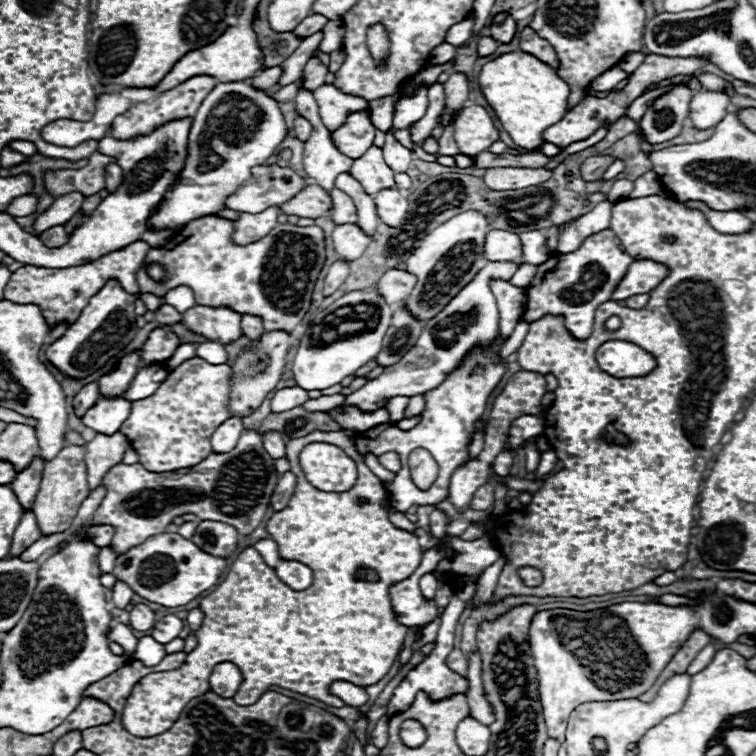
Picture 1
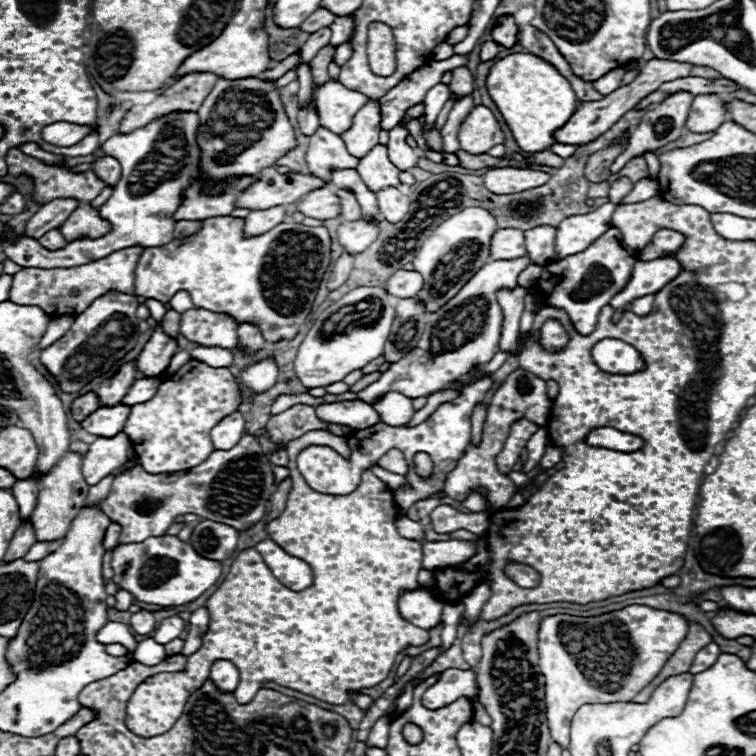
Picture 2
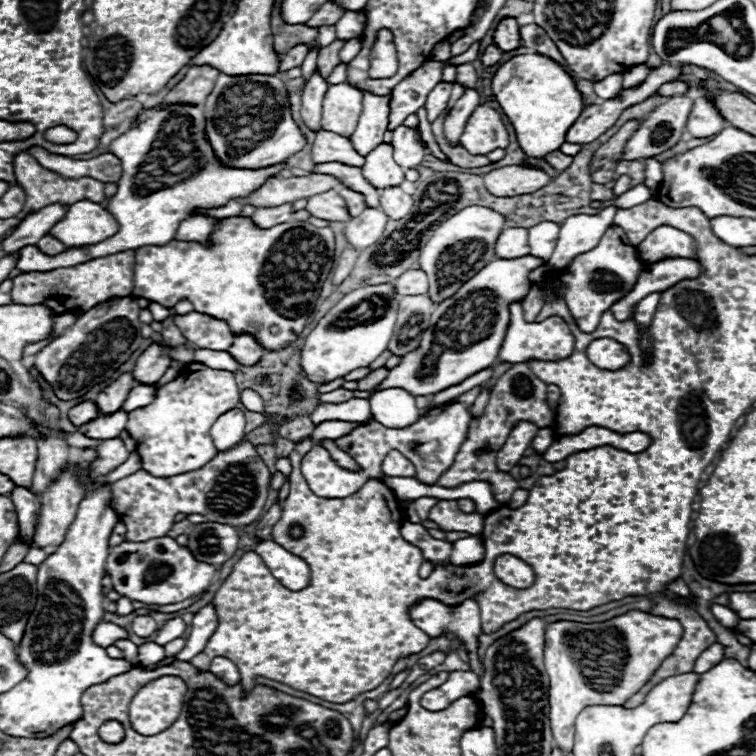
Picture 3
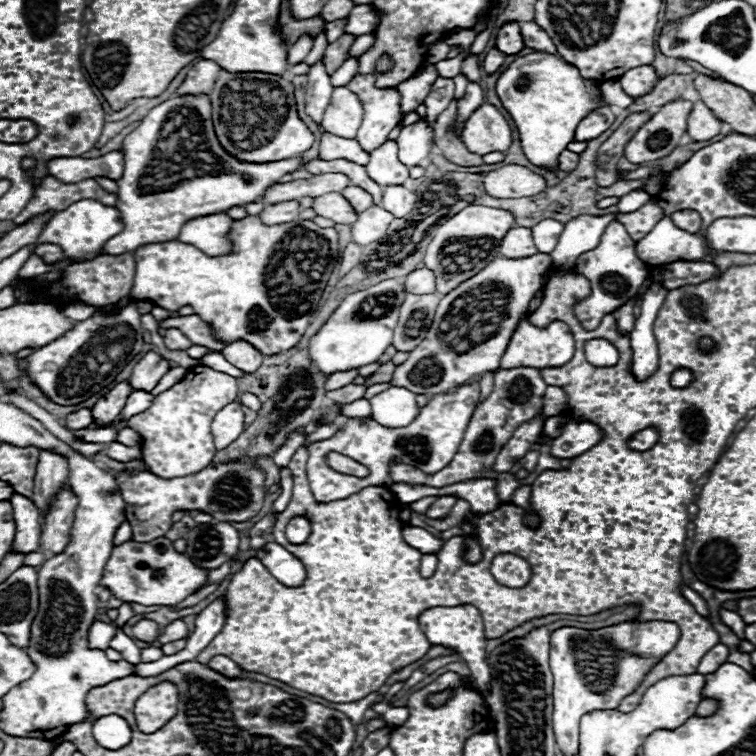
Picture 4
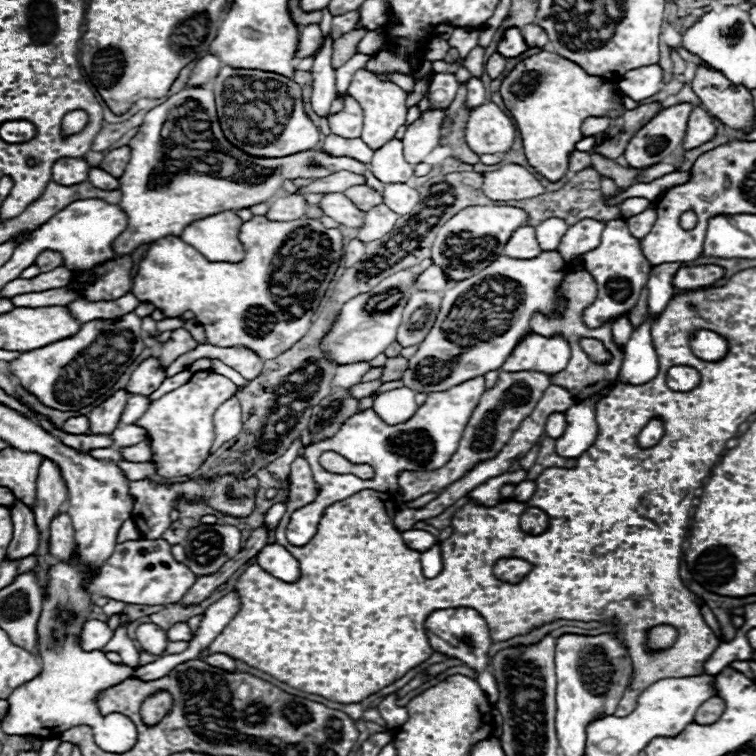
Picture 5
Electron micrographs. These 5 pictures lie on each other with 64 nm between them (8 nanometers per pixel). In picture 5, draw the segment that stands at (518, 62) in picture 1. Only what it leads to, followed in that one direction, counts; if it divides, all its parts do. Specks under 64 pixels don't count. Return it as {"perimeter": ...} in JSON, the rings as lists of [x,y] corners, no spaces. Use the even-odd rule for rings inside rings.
{"perimeter":[[[538,52],[526,60],[522,60],[502,82],[500,94],[504,98],[506,108],[510,110],[512,118],[516,120],[516,126],[520,130],[522,142],[524,142],[524,154],[530,162],[530,166],[542,174],[550,182],[558,182],[568,172],[568,156],[576,150],[576,144],[584,140],[582,136],[582,122],[590,116],[610,116],[614,110],[624,112],[622,92],[618,90],[618,84],[612,80],[602,80],[598,76],[588,76],[578,64],[558,56],[556,52]]]}

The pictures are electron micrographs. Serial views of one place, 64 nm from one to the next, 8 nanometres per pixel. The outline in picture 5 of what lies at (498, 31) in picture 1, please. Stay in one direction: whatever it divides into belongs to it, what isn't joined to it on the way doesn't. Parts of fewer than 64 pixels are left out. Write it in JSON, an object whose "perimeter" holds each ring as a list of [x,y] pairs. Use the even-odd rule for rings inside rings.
{"perimeter":[[[508,28],[504,32],[500,44],[498,44],[498,52],[502,56],[506,56],[506,58],[516,58],[526,50],[528,50],[528,46],[526,46],[526,42],[524,42],[524,38],[522,38],[518,28]]]}

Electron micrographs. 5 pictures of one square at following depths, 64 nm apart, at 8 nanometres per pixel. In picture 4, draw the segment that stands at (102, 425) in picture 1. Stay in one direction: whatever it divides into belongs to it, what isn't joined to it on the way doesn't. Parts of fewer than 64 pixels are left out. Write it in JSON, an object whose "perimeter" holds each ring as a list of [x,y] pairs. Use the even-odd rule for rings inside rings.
{"perimeter":[[[90,426],[84,430],[76,430],[74,436],[82,442],[92,442],[92,444],[110,444],[116,440],[116,426],[106,426],[106,428],[98,428],[98,426]]]}

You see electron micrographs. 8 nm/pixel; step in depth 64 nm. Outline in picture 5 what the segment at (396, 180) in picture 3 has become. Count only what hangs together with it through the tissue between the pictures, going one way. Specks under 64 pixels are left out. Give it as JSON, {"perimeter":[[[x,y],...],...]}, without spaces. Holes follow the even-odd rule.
{"perimeter":[[[394,138],[374,152],[372,174],[378,180],[382,180],[384,184],[408,182],[408,178],[414,176],[414,166],[408,164],[406,158],[404,158],[402,140]]]}

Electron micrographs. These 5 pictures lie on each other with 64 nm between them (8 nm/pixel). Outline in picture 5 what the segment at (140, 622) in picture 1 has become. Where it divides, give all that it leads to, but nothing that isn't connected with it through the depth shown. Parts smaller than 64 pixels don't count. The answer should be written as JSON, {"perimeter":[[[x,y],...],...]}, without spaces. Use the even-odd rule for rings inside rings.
{"perimeter":[[[140,624],[136,630],[136,640],[140,642],[142,650],[150,652],[152,656],[166,654],[166,644],[168,644],[166,630],[162,630],[156,624]]]}

